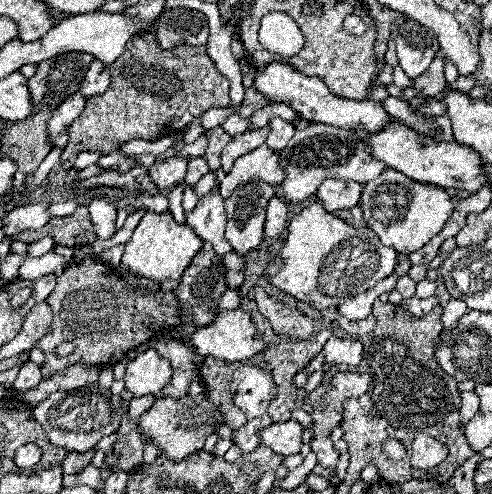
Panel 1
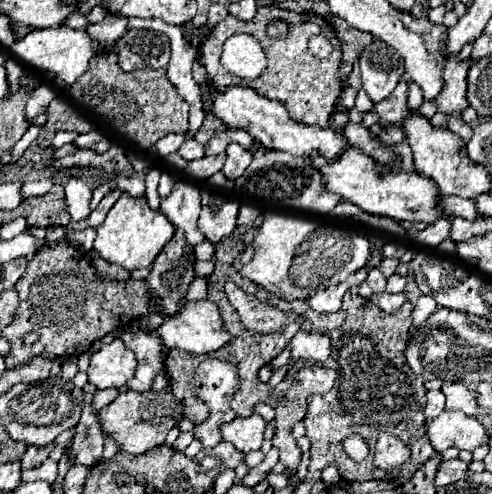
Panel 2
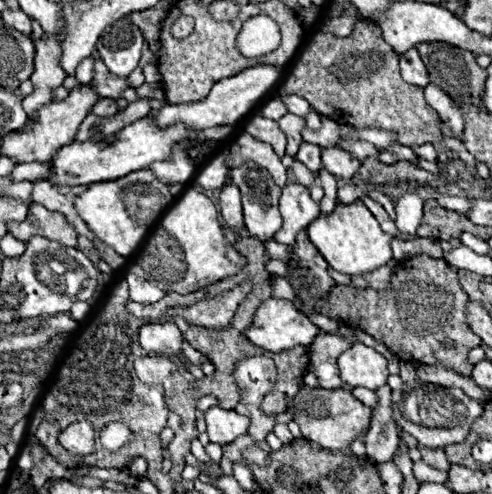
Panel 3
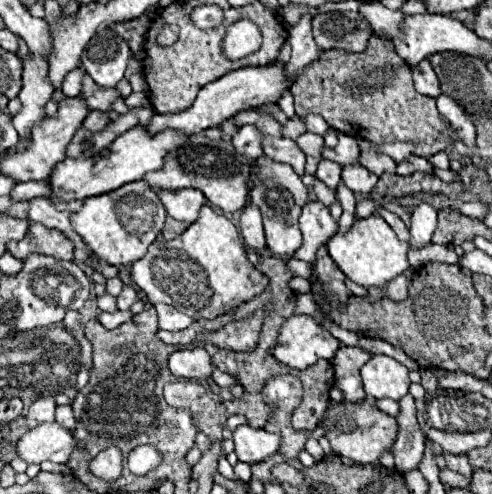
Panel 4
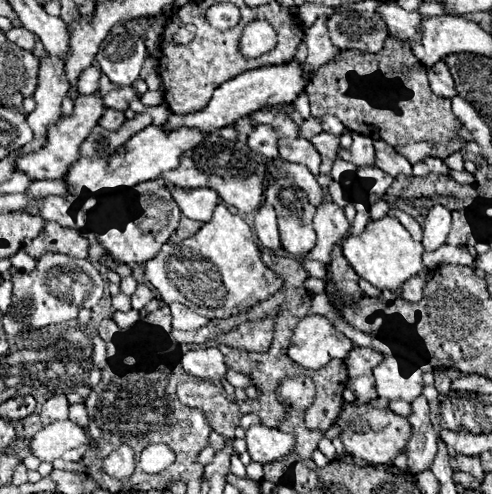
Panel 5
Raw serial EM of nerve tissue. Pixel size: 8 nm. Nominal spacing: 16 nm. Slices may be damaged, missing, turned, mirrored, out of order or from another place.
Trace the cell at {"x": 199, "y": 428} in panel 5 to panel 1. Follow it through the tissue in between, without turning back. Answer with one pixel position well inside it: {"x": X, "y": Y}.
{"x": 409, "y": 394}

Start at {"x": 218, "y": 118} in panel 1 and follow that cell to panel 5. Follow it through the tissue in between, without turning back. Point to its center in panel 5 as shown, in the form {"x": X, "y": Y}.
{"x": 331, "y": 125}

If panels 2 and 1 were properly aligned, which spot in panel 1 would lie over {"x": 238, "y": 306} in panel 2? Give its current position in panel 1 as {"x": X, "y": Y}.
{"x": 269, "y": 315}

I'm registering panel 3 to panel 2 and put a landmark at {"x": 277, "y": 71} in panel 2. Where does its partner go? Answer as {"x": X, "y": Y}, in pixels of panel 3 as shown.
{"x": 223, "y": 51}

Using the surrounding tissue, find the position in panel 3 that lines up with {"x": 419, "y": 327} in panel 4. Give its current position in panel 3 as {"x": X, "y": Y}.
{"x": 402, "y": 320}

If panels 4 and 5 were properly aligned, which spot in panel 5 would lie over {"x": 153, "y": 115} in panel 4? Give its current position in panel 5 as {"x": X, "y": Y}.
{"x": 168, "y": 114}

